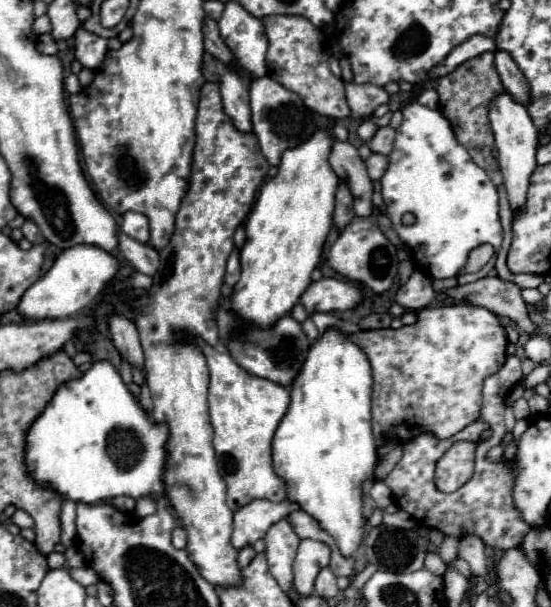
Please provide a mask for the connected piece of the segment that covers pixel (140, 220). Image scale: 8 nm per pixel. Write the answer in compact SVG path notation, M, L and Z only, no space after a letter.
M126 212L120 230L126 232L128 236L132 236L138 242L144 242L146 244L150 240L150 226L148 226L148 218L144 214Z

